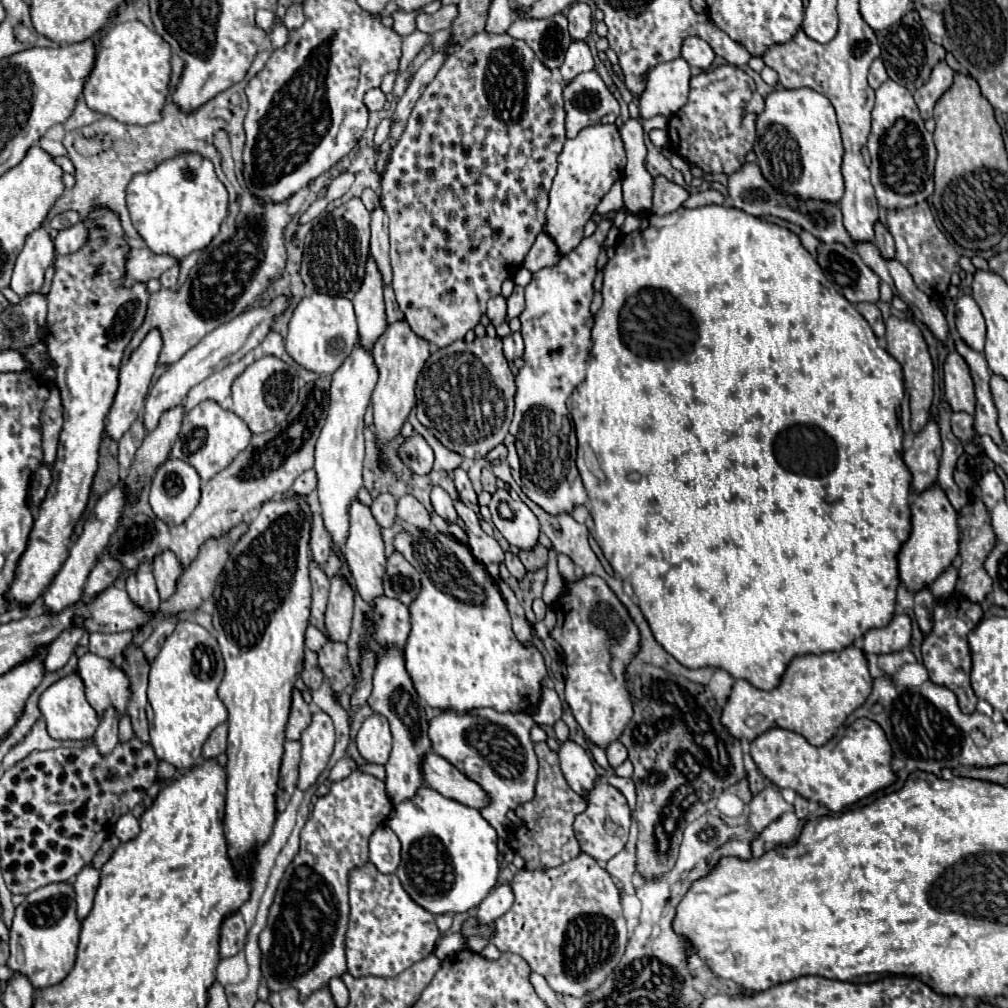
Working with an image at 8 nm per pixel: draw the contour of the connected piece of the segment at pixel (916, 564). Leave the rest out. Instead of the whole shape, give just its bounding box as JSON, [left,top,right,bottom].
[897,485,959,593]

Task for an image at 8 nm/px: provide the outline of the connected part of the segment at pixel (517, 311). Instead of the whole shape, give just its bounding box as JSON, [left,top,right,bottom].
[507,285,525,319]

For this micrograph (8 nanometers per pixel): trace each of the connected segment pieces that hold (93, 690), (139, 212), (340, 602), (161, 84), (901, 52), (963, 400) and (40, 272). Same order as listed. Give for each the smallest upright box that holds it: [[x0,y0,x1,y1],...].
[[79,653,131,717],[127,155,227,261],[325,575,353,643],[83,21,169,125],[877,11,945,93],[943,351,975,415],[11,227,55,299]]

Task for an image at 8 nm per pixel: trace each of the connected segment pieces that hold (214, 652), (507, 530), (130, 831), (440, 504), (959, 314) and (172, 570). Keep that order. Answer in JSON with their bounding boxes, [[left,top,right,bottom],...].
[[147,621,227,769],[489,489,541,551],[115,813,139,843],[431,487,459,523],[955,295,985,351],[153,551,183,601]]

